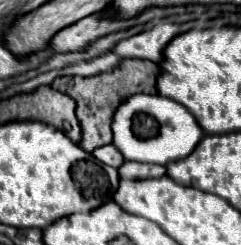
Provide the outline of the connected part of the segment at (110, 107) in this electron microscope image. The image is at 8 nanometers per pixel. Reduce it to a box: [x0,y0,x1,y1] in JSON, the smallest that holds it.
[52,59,160,153]

